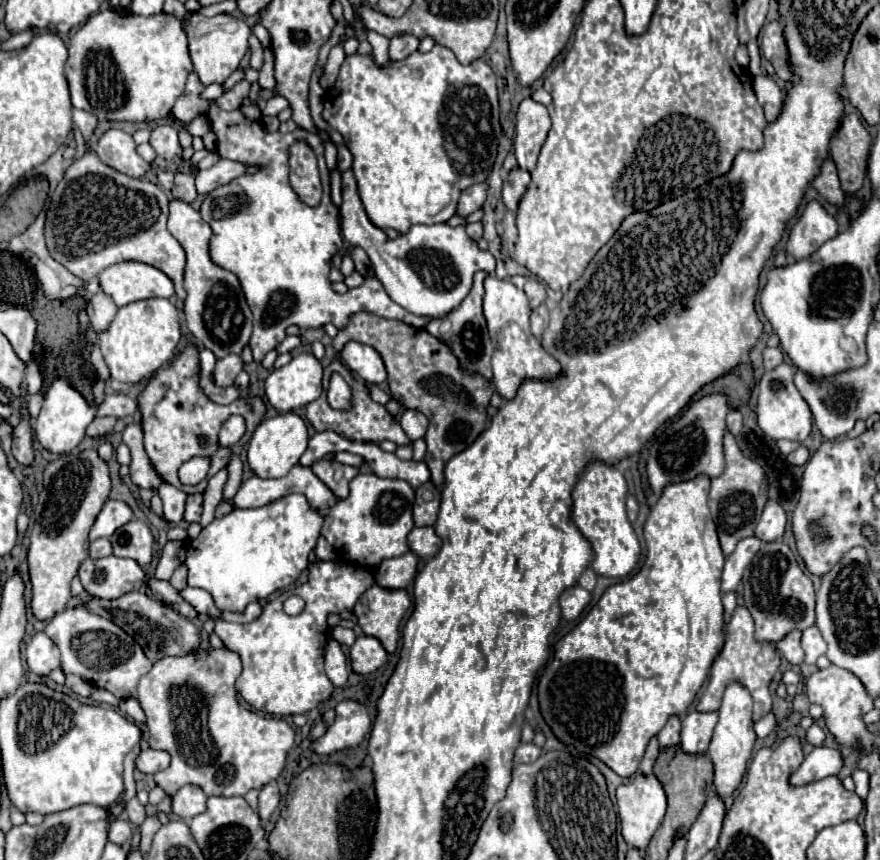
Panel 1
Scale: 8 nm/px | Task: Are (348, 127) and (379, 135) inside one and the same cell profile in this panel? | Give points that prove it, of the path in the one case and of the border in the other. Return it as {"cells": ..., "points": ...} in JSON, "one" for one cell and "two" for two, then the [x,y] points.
{"cells":"one","points":[[363,133]]}

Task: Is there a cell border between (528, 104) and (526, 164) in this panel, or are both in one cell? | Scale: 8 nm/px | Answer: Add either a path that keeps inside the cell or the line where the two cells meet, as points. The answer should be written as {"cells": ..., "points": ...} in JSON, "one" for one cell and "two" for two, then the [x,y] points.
{"cells":"one","points":[[520,156]]}

